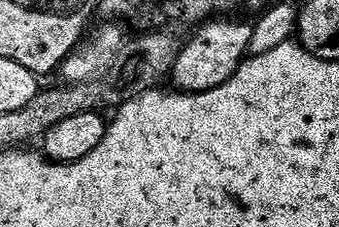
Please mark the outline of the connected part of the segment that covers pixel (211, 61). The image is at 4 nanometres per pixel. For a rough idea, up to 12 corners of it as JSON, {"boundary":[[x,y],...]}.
{"boundary":[[217,17],[181,48],[171,83],[198,95],[249,55],[252,22]]}

